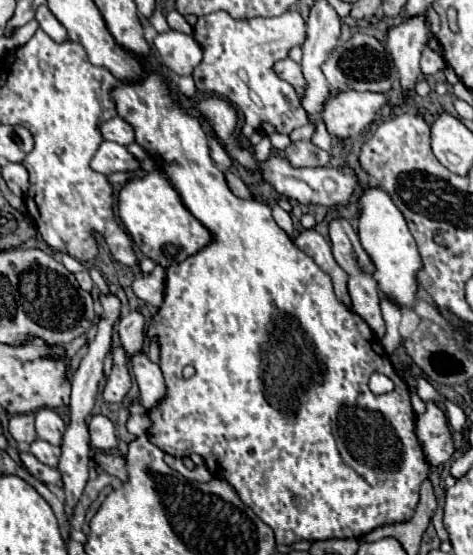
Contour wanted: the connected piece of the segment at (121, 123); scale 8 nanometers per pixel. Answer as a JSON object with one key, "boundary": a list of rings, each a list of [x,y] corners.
{"boundary":[[[115,116],[107,122],[103,122],[101,134],[105,140],[113,140],[113,142],[123,144],[123,146],[129,146],[131,142],[135,142],[135,130],[121,116]]]}

